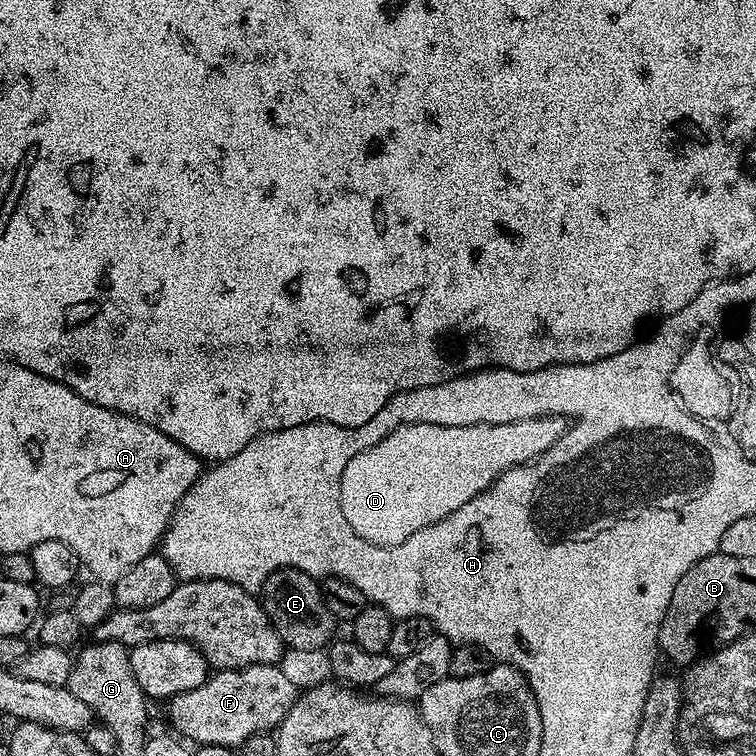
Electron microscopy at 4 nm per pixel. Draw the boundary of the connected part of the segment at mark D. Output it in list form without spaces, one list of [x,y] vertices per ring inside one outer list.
[[[403,424],[398,426],[382,442],[362,450],[342,470],[340,479],[340,505],[346,522],[354,534],[362,537],[367,544],[377,544],[383,548],[396,548],[406,538],[434,526],[442,518],[454,514],[458,506],[466,506],[476,496],[483,496],[495,484],[499,476],[511,468],[520,467],[535,457],[532,452],[520,454],[508,446],[494,446],[494,436],[490,432],[471,432],[470,426],[434,426],[433,424]]]

